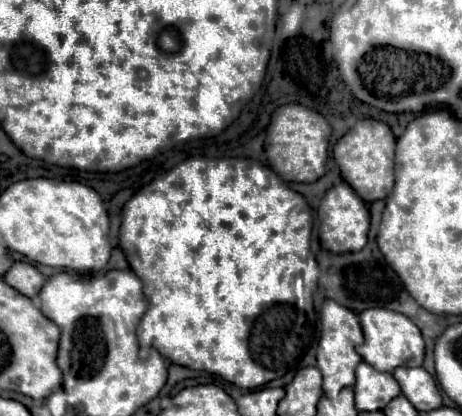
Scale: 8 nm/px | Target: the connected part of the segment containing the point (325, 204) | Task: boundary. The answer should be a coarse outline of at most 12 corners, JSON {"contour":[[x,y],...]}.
{"contour":[[334,185],[318,209],[320,245],[360,251],[368,241],[366,203]]}

